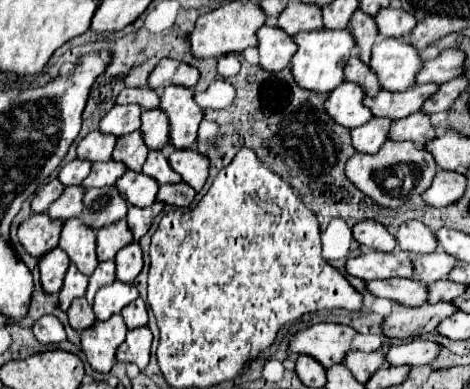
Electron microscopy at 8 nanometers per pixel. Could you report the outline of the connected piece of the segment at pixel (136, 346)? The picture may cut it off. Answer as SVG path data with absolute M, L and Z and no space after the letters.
M148 326L128 330L126 340L118 346L116 360L134 362L140 370L144 370L150 360L150 344L152 344L152 332Z

